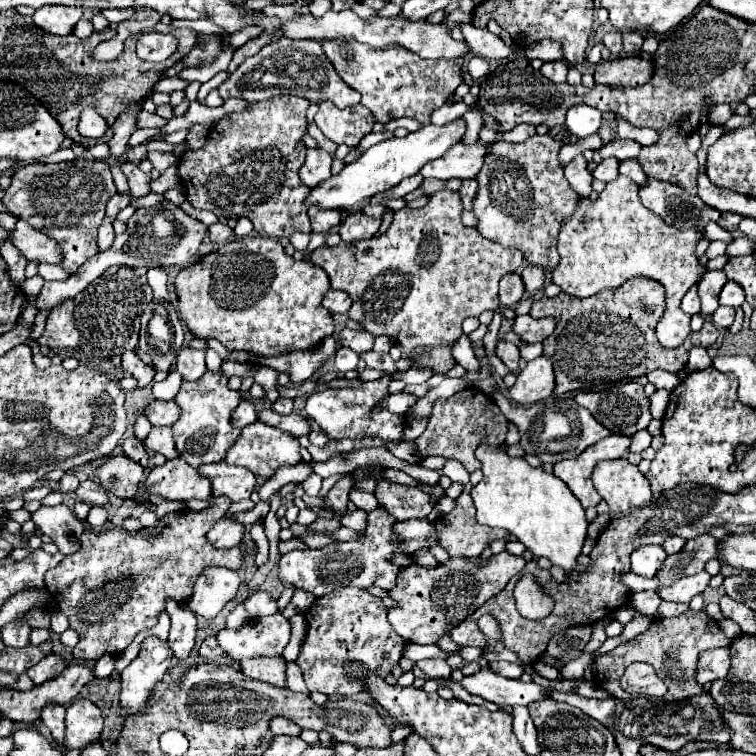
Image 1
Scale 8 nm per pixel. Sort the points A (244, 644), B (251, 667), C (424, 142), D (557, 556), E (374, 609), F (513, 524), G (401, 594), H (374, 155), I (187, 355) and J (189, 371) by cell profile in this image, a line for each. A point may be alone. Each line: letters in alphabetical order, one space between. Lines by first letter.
A
B
C H
D F
E
G
I J

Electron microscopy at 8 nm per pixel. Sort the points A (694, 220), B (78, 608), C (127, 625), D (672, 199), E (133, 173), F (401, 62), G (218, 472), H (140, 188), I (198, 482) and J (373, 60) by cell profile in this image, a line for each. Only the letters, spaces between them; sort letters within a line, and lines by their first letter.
A D
B C
E H
F J
G
I

